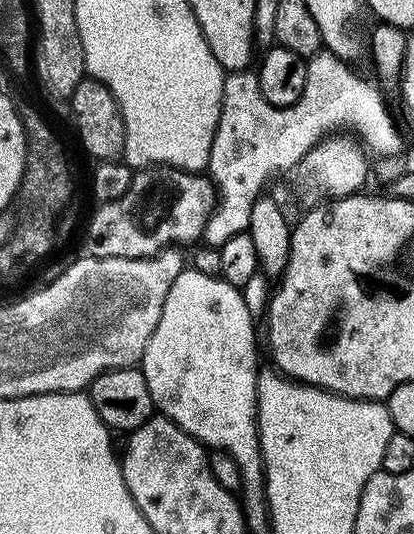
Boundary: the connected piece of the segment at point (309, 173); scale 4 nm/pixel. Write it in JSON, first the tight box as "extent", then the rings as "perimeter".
{"extent":[294,133,369,209],"perimeter":[[[333,133],[322,139],[294,169],[297,197],[303,208],[310,209],[326,199],[334,201],[360,192],[369,173],[367,159],[366,148],[352,134]]]}

